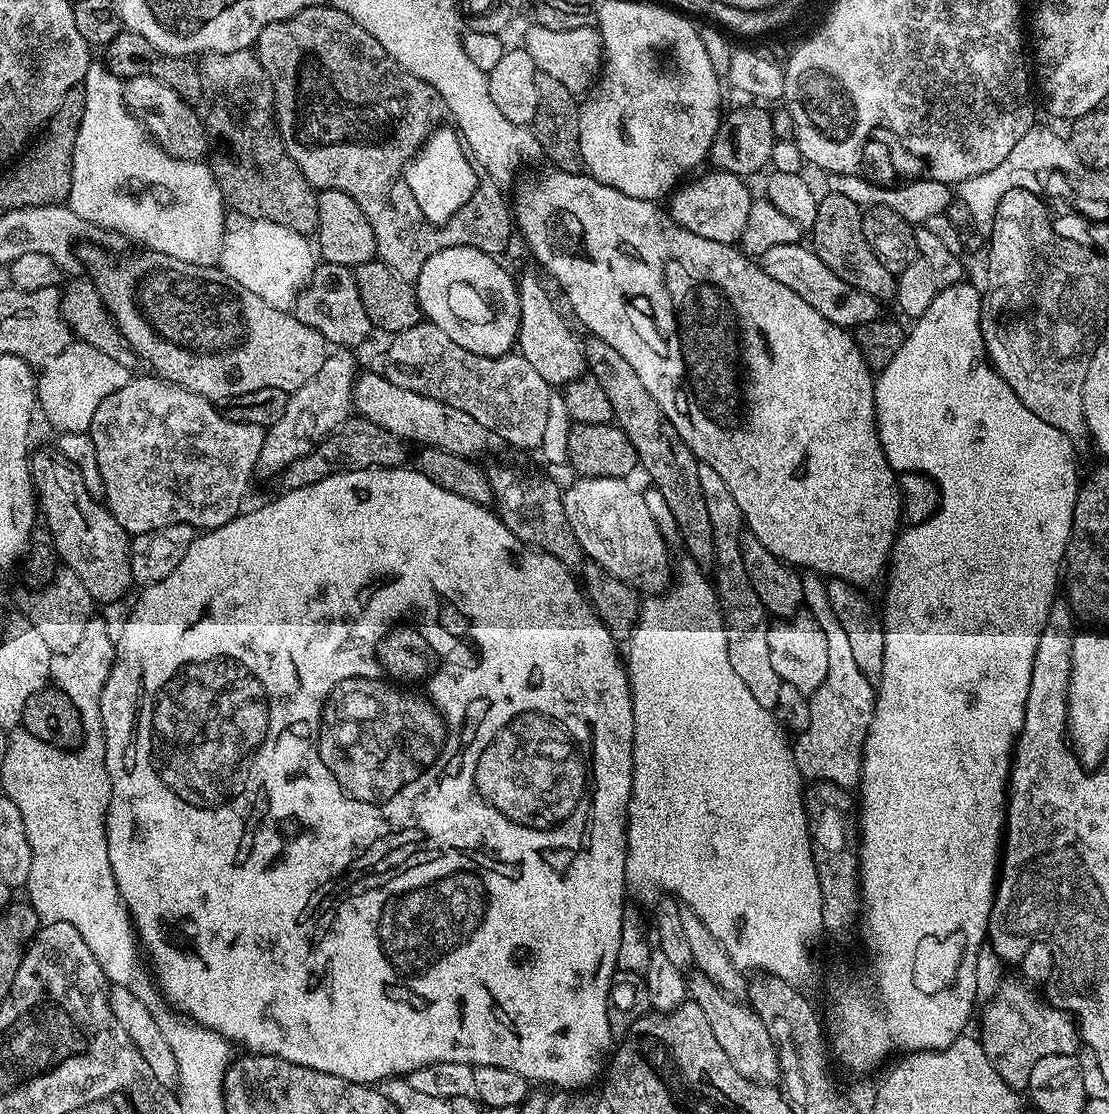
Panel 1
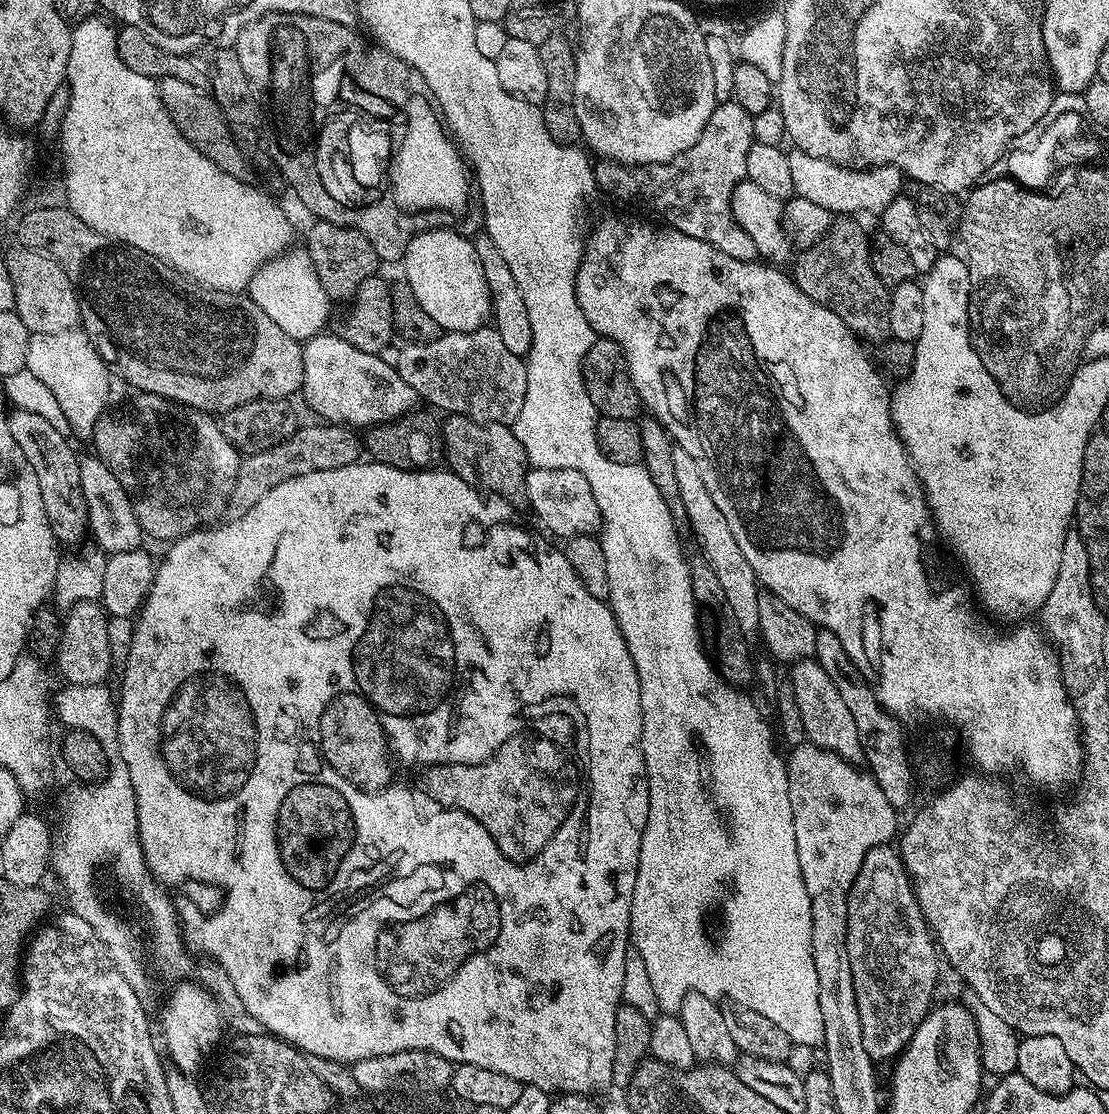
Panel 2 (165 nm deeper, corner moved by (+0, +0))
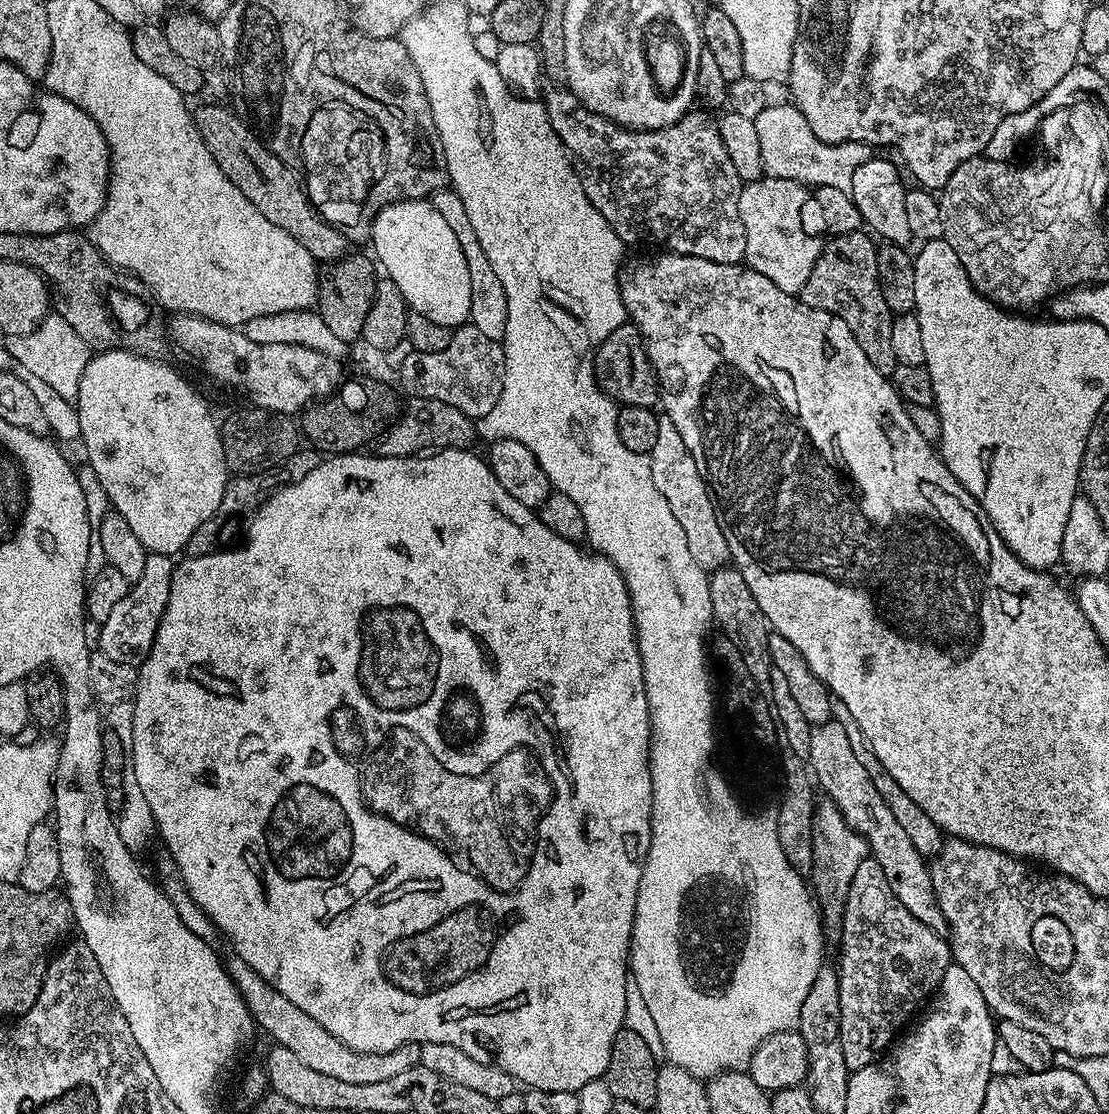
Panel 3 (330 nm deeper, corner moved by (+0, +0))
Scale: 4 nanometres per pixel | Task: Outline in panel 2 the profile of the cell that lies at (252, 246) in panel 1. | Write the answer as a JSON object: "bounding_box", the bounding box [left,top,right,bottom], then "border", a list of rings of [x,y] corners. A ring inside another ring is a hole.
{"bounding_box":[246,248,332,342],"border":[[[294,248],[278,254],[263,264],[255,272],[246,292],[286,334],[301,342],[319,335],[325,329],[323,327],[330,316],[332,302],[322,289],[318,274],[315,273],[307,249],[304,248]]]}

